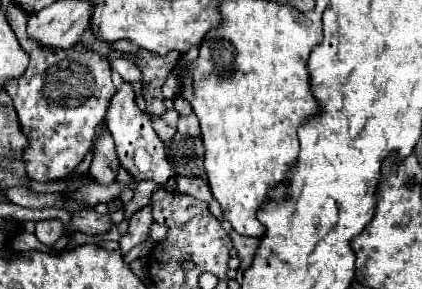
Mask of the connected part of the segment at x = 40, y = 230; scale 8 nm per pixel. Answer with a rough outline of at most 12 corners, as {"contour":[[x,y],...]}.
{"contour":[[59,220],[37,222],[35,236],[41,244],[53,246],[65,236]]}

